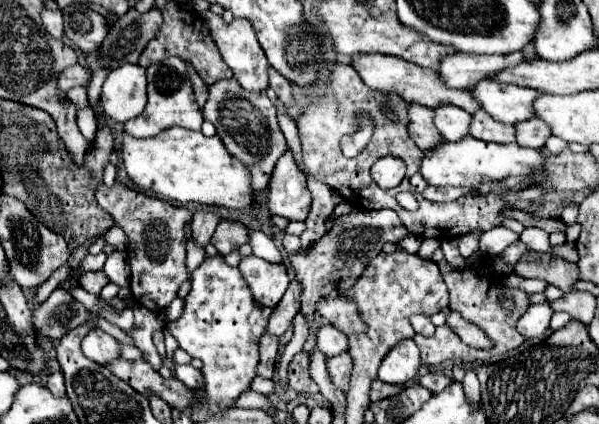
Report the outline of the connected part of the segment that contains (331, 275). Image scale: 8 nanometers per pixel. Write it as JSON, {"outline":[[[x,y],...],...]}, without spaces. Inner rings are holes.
{"outline":[[[365,211],[359,213],[359,221],[347,215],[341,217],[327,217],[331,219],[331,227],[323,233],[321,239],[317,239],[307,251],[299,251],[299,253],[291,253],[289,255],[289,263],[295,269],[295,277],[301,283],[301,313],[305,315],[309,327],[315,323],[315,309],[317,309],[317,301],[321,297],[331,295],[331,291],[337,289],[337,285],[341,283],[343,275],[349,277],[359,277],[367,263],[377,257],[377,253],[381,251],[383,243],[391,241],[391,243],[399,243],[405,237],[409,237],[411,233],[407,233],[405,225],[401,223],[401,219],[397,217],[395,211]]]}

